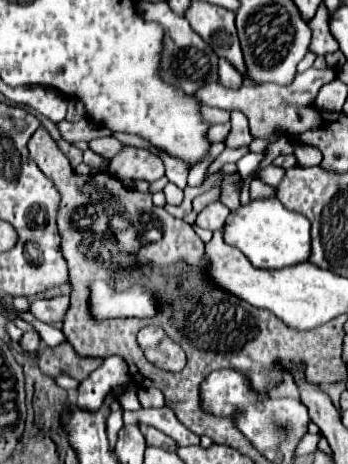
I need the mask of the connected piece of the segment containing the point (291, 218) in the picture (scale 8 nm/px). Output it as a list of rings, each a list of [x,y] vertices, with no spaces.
[[[277,198],[251,200],[247,206],[241,206],[237,212],[231,212],[227,224],[229,226],[225,230],[225,242],[239,248],[255,268],[279,270],[309,262],[311,256],[309,220],[297,212],[287,210]]]

